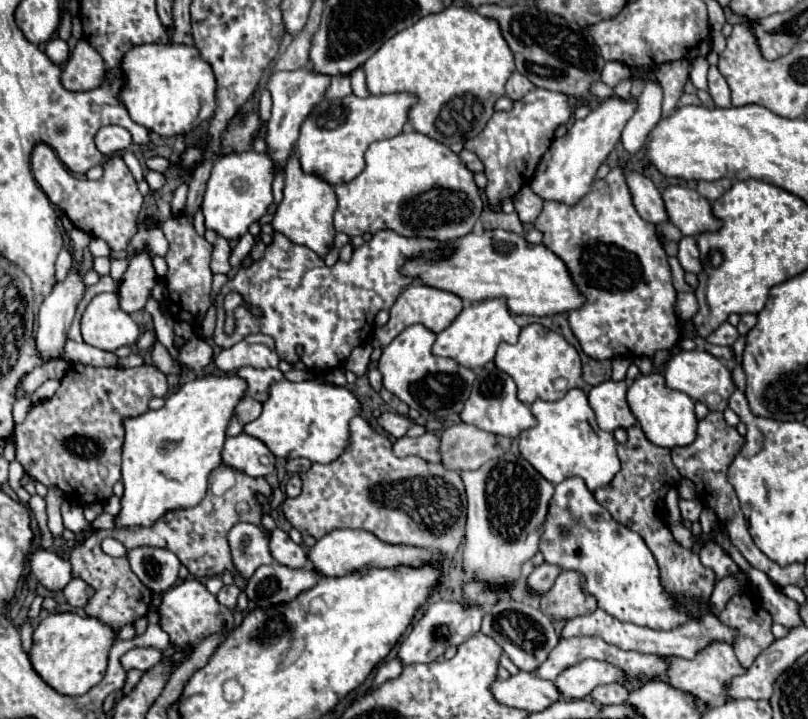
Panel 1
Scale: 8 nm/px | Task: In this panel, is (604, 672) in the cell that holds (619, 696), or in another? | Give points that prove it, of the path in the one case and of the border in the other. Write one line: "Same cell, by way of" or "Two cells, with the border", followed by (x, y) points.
Two cells, with the border (590, 698), (590, 693), (597, 686), (612, 683), (625, 687), (629, 694)

